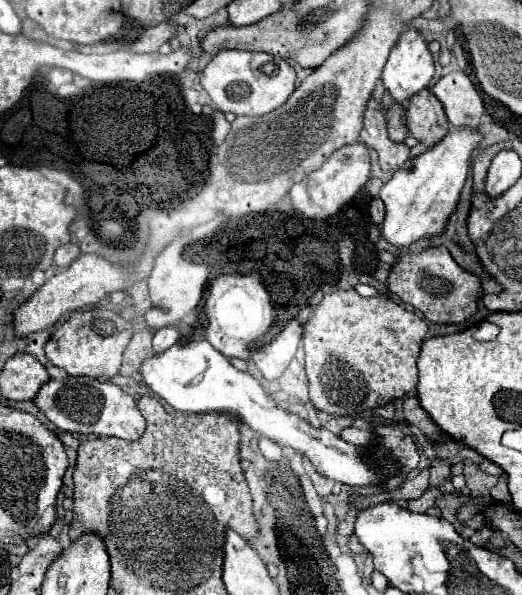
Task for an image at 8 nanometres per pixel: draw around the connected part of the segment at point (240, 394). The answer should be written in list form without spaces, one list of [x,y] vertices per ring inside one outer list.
[[[205,339],[177,343],[159,355],[147,357],[139,367],[139,373],[143,385],[151,389],[157,397],[165,399],[173,409],[181,413],[233,411],[253,431],[277,441],[279,445],[289,445],[301,451],[305,457],[309,457],[309,461],[315,465],[315,469],[321,475],[335,479],[339,483],[351,487],[373,487],[397,475],[395,463],[385,463],[385,467],[371,467],[363,447],[351,445],[325,429],[311,427],[307,421],[299,419],[297,415],[277,409],[257,379],[253,379],[247,371],[237,371],[227,361],[227,357],[223,357]]]

